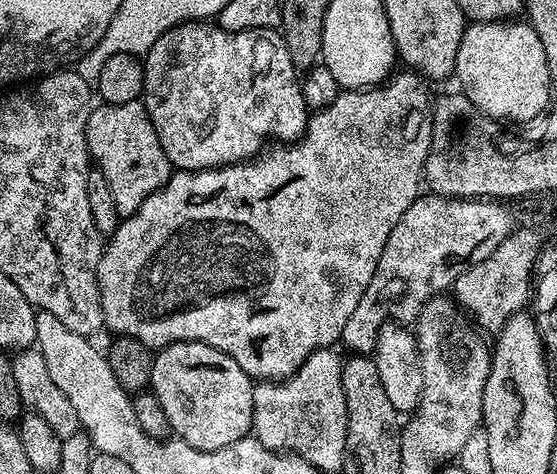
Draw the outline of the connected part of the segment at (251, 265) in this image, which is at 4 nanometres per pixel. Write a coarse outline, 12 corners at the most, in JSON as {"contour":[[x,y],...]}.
{"contour":[[432,95],[175,171],[102,319],[258,382],[337,345],[420,195]]}

